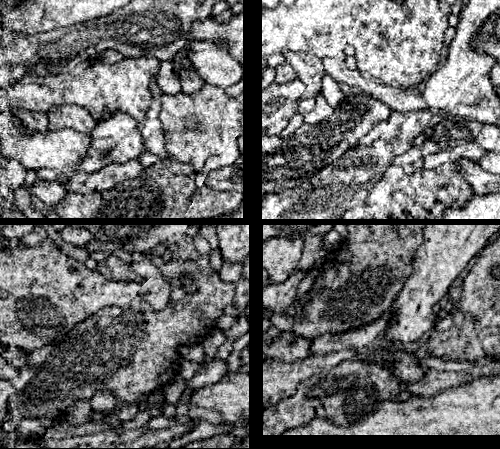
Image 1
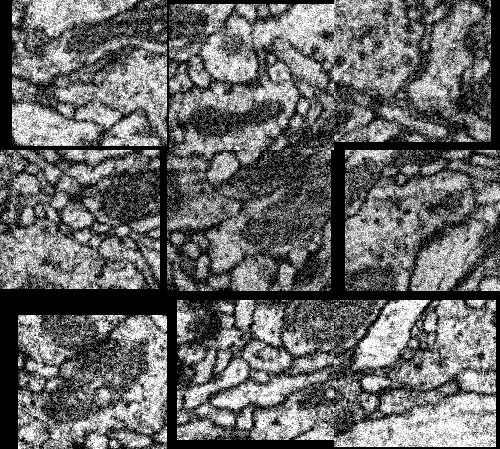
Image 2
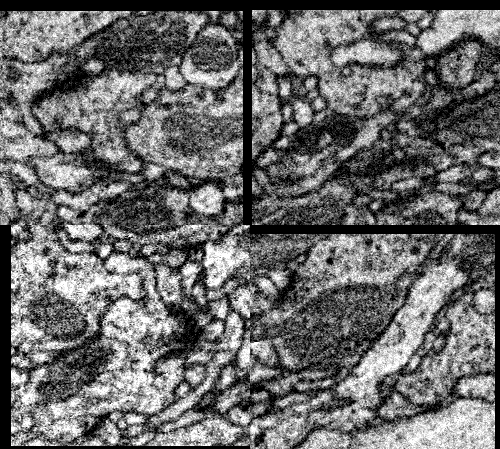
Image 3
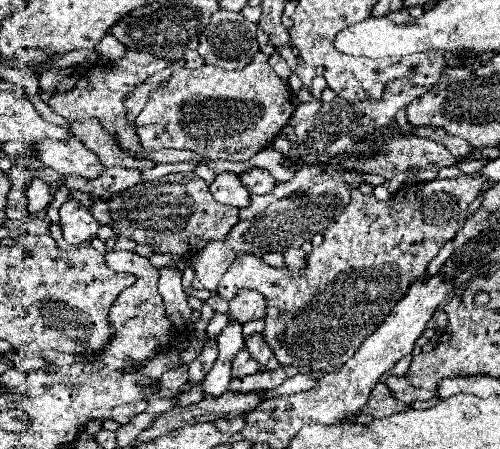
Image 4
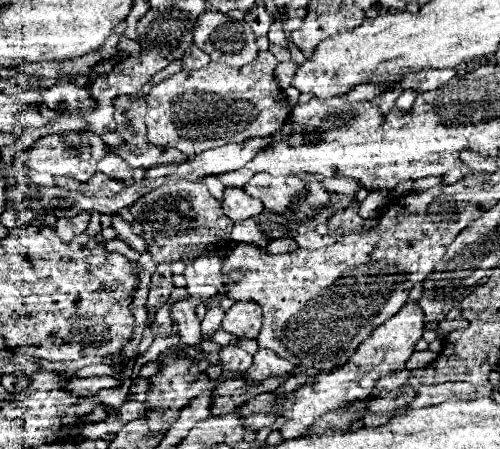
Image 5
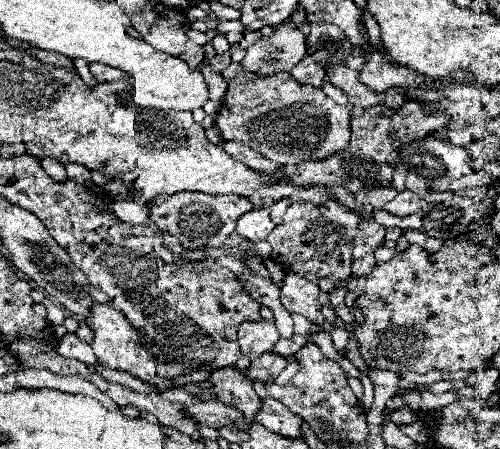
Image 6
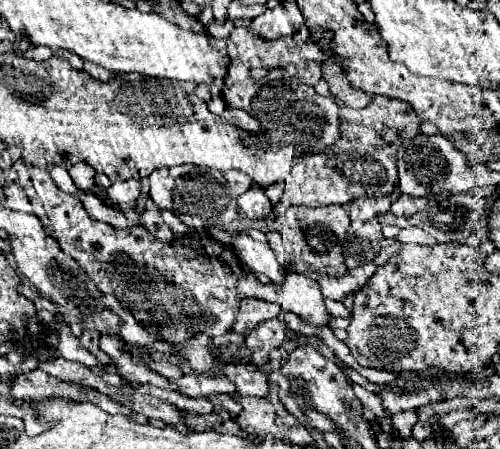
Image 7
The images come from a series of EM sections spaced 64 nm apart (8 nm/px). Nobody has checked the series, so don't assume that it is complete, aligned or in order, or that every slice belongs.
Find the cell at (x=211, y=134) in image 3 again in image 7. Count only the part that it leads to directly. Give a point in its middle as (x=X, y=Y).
(x=284, y=90)

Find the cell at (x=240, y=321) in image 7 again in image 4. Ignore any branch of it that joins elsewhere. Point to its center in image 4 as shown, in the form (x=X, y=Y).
(x=249, y=306)

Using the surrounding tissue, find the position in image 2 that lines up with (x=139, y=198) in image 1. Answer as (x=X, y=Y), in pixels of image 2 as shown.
(x=145, y=186)

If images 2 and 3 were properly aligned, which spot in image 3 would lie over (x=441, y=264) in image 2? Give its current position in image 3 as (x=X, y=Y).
(x=434, y=277)

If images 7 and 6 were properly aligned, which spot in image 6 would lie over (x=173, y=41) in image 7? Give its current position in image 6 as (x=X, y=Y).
(x=171, y=70)

